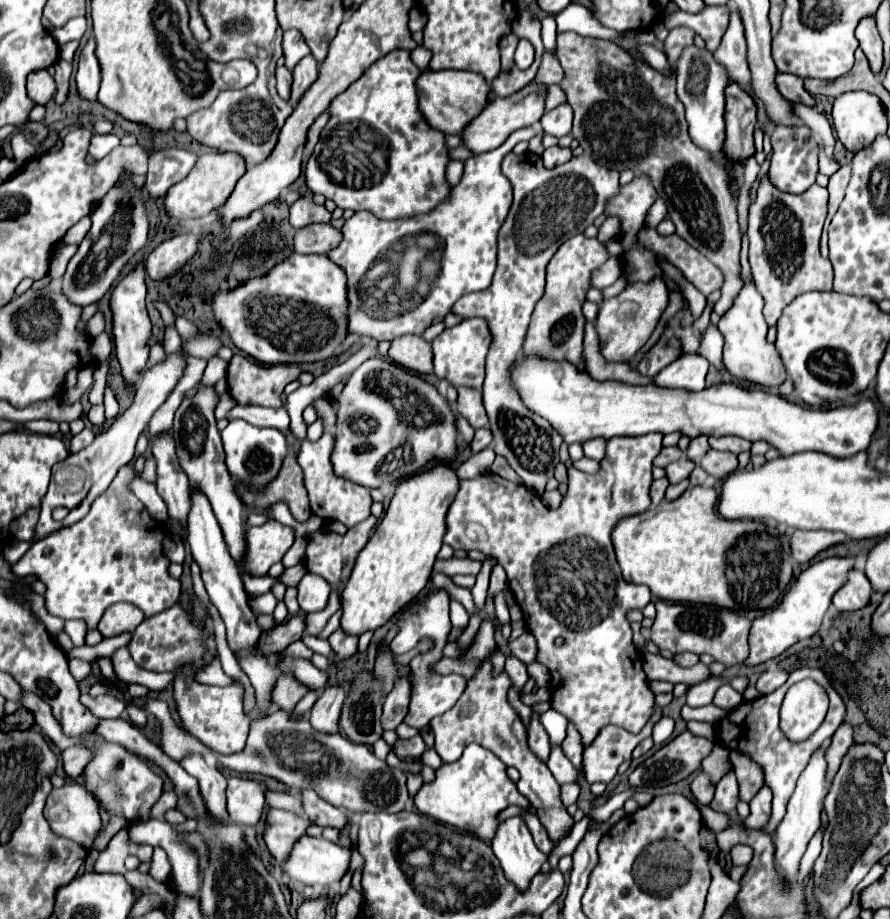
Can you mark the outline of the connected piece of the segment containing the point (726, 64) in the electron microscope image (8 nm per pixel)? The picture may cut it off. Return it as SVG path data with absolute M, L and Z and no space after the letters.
M729 4L729 8L731 8L731 22L723 36L721 46L713 52L713 56L717 64L725 68L727 76L731 76L737 84L751 86L751 70L747 62L747 40L743 22L737 8L733 4Z

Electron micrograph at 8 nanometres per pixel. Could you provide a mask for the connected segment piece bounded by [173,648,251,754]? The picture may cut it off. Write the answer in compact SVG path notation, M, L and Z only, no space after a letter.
M211 648L199 662L179 668L177 680L173 684L173 698L177 706L177 714L181 718L181 726L185 732L195 736L199 742L203 742L207 748L219 754L235 754L241 752L249 734L249 722L251 718L243 712L243 686L235 682L227 688L215 688L215 686L201 686L193 680L193 672L203 664L209 662L215 656L215 648Z

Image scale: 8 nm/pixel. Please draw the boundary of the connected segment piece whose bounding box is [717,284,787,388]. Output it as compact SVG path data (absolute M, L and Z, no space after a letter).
M743 284L741 292L735 296L731 308L721 316L719 330L725 336L725 348L723 348L723 366L739 380L749 380L755 386L761 388L775 388L781 386L787 378L787 370L783 366L783 360L773 344L767 342L767 322L763 318L763 296L759 296L759 290L755 284Z

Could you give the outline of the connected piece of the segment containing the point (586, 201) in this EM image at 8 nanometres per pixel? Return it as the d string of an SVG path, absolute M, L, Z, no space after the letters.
M533 152L513 154L503 158L503 176L513 186L513 206L507 220L499 230L499 254L497 272L489 288L463 296L453 312L463 318L485 318L493 332L491 352L487 354L487 376L483 384L483 404L489 416L489 428L493 432L495 454L507 458L509 466L521 476L523 484L543 494L547 478L553 476L553 468L559 462L561 434L539 414L531 412L511 382L511 372L521 354L523 338L527 334L535 304L543 296L545 266L557 252L563 240L583 234L597 216L605 212L607 202L619 194L617 172L603 168L583 154L571 158L567 164L545 168L541 156Z

